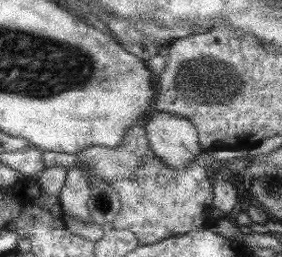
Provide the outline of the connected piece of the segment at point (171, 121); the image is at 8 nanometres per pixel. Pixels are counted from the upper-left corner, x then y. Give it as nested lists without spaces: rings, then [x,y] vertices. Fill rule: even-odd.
[[[151,110],[144,127],[151,150],[169,168],[183,170],[204,151],[191,121],[167,112]]]

